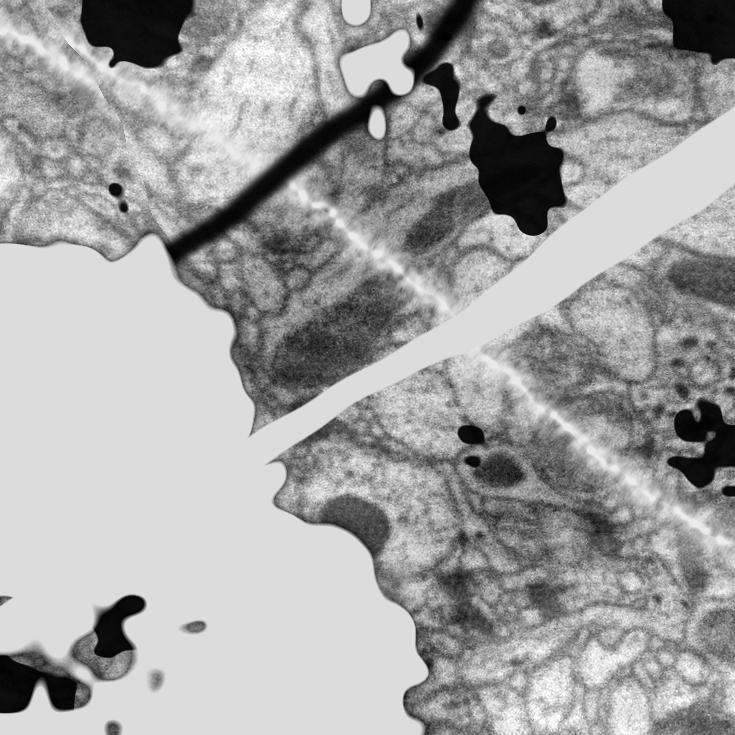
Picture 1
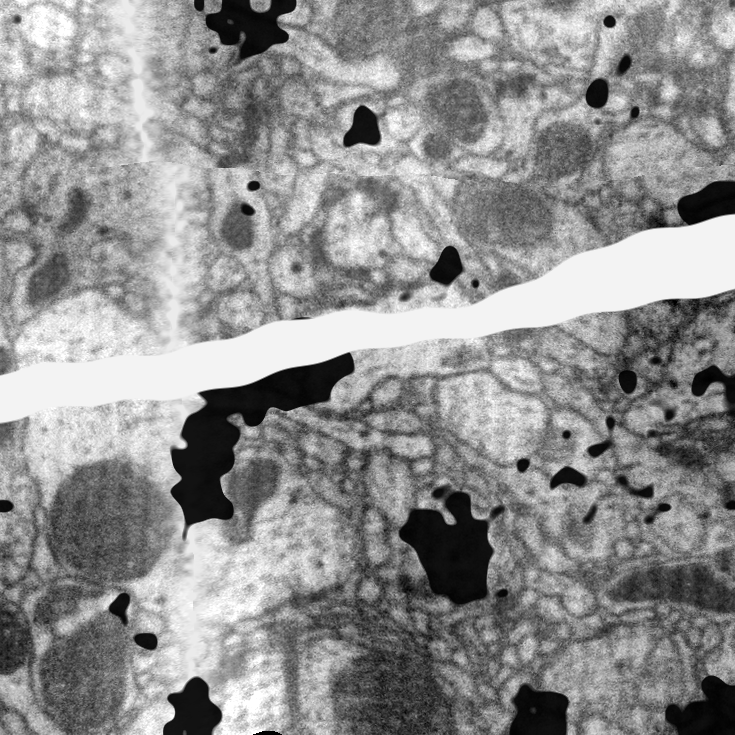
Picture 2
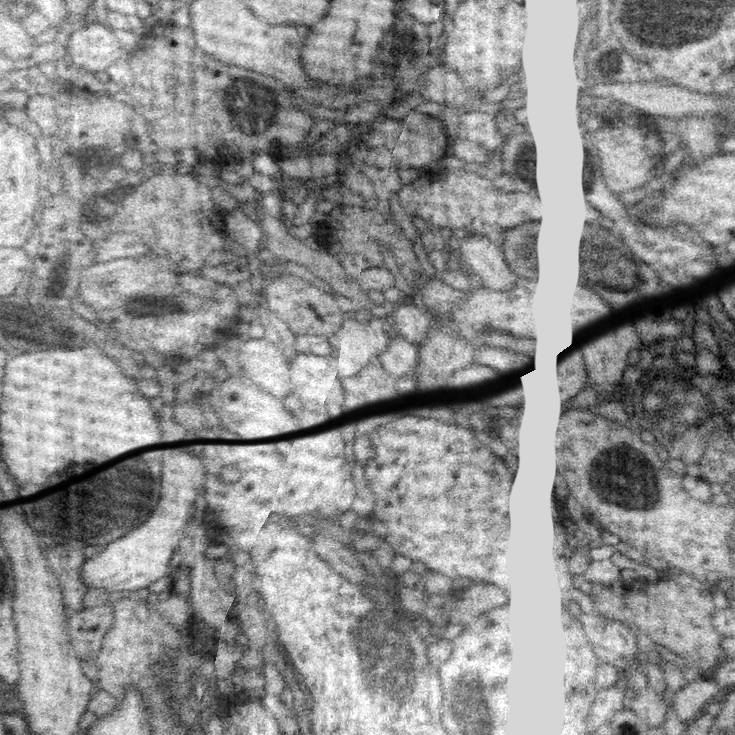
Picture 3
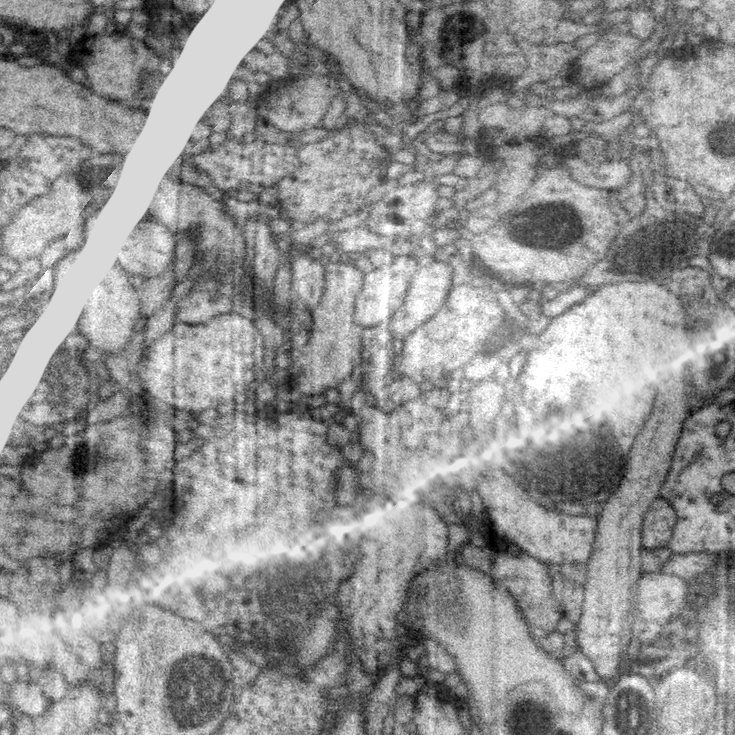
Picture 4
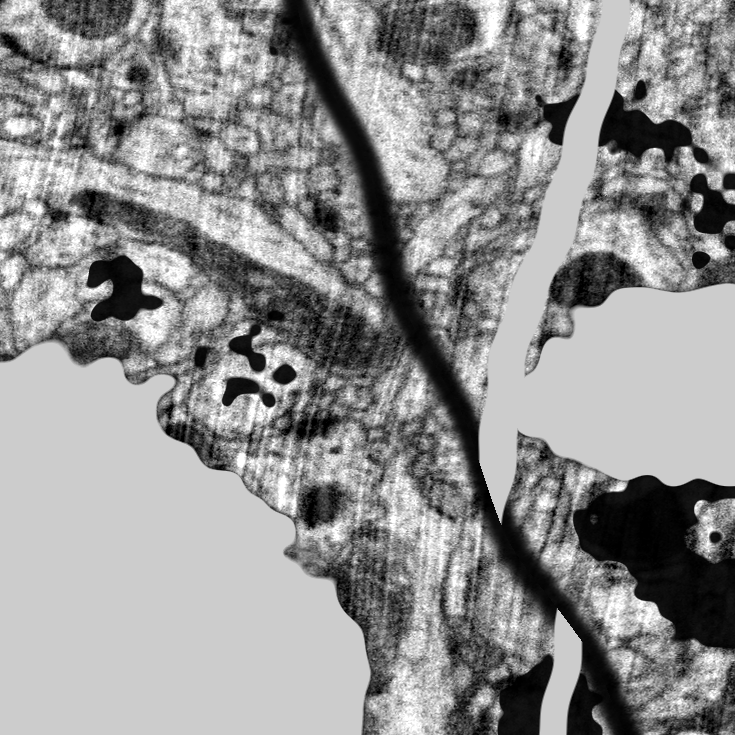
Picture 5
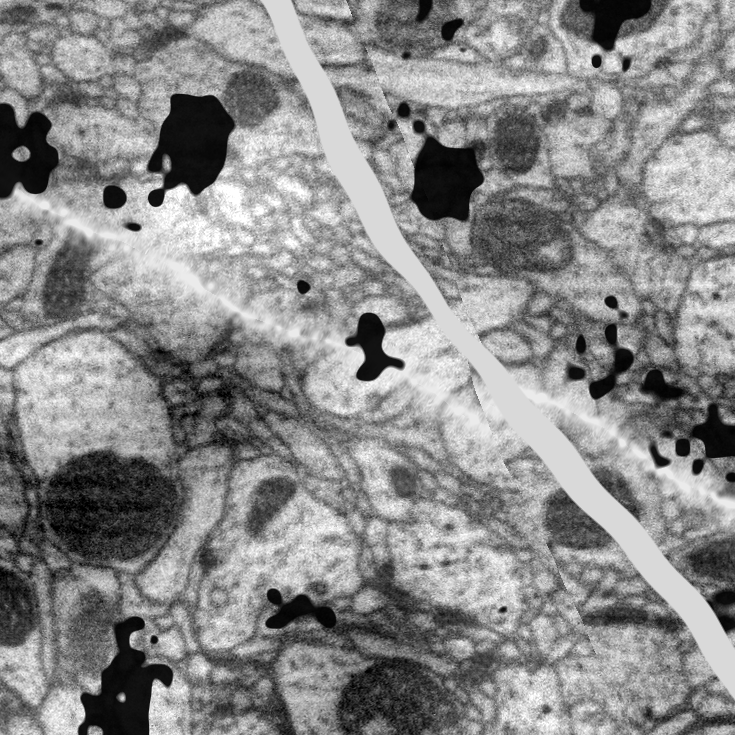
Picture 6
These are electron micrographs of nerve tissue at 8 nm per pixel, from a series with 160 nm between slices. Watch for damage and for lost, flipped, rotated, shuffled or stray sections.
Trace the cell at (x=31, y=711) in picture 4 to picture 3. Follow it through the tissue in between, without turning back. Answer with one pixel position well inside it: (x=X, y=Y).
(x=687, y=704)

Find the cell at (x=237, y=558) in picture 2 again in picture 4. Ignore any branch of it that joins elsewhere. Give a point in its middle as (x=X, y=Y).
(x=416, y=449)

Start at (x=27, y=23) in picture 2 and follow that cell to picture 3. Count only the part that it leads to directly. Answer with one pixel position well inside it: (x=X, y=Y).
(x=94, y=48)

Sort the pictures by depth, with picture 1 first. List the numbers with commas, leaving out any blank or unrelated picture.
1, 5, 4, 3, 6, 2

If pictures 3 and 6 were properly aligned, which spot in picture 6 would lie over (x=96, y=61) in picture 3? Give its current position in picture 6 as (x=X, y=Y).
(x=89, y=64)

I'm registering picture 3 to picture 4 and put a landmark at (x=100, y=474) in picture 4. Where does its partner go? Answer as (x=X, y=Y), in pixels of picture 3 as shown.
(x=620, y=487)

